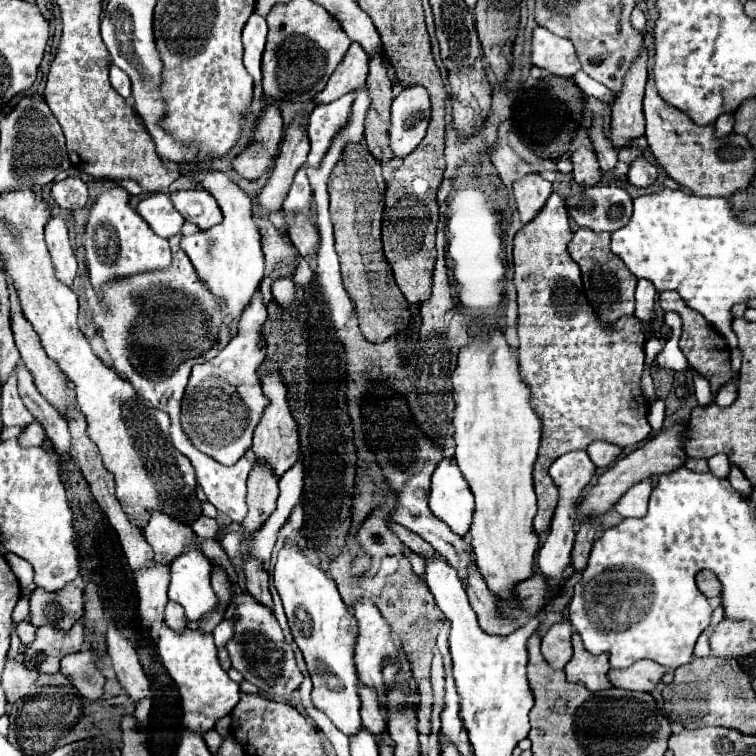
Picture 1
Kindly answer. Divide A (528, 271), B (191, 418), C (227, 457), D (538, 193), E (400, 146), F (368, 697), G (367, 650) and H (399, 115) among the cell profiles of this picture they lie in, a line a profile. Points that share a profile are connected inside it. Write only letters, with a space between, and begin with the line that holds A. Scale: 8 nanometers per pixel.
A
B C
D
E H
F
G

